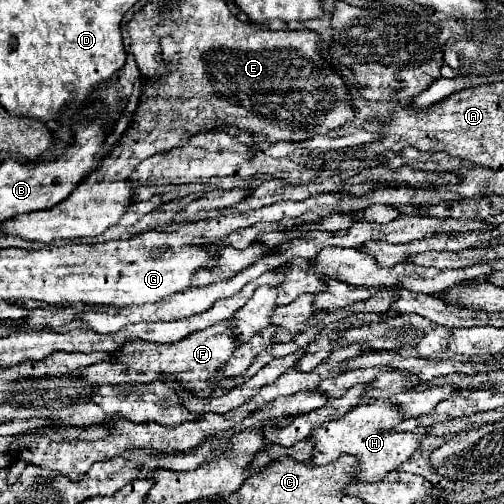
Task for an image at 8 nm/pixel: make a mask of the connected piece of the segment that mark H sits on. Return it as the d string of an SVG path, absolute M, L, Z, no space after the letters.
M372 402L372 404L358 404L352 410L348 410L342 418L324 422L314 434L310 434L310 440L314 442L312 466L322 466L328 462L334 462L342 454L352 454L358 458L358 470L356 478L362 482L378 482L388 472L396 470L410 454L414 454L416 446L420 444L424 434L416 432L396 432L394 428L402 422L400 410L392 406L390 402Z

